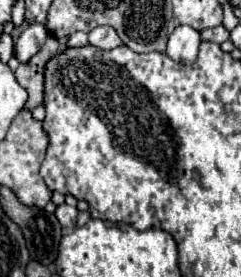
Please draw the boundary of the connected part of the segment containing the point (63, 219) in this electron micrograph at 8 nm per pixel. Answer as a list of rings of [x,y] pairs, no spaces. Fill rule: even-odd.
[[[66,203],[56,207],[56,217],[58,217],[58,221],[62,223],[62,227],[72,227],[76,215],[78,215],[78,209],[76,209],[76,207],[70,207],[70,205],[66,205]]]

